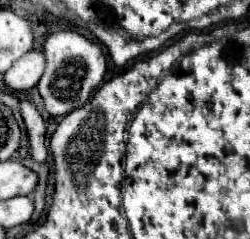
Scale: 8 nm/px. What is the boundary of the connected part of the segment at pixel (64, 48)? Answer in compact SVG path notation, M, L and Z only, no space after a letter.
M58 30L46 38L44 54L46 70L38 82L38 92L44 98L44 106L52 116L66 116L68 112L84 106L90 94L100 86L106 72L106 58L102 46L74 30Z

